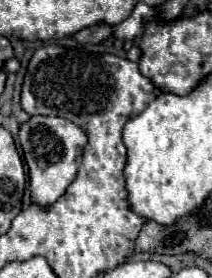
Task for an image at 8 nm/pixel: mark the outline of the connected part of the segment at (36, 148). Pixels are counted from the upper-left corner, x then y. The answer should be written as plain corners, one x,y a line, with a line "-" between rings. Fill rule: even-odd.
35,115
21,125
19,143
23,147
23,157
29,167
31,199
39,205
55,203
77,175
87,145
87,133
63,117

